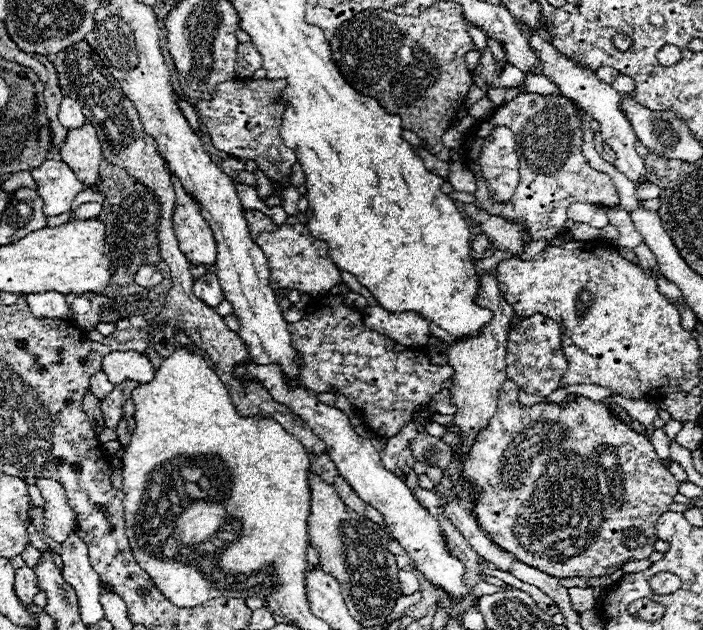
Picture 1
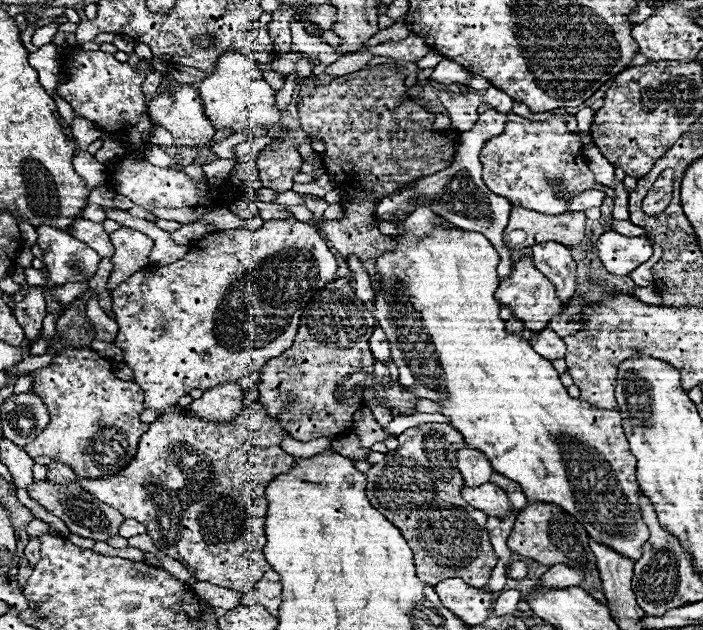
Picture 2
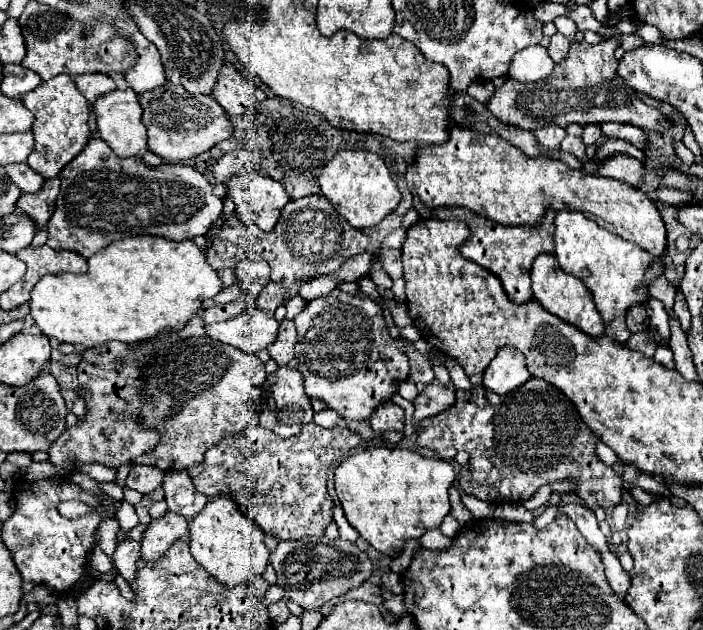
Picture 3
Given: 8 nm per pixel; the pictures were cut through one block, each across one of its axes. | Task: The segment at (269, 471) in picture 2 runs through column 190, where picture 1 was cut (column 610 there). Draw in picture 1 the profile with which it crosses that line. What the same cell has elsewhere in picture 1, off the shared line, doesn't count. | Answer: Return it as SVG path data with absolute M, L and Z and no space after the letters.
M506 380L500 388L498 394L498 412L490 420L490 424L482 430L482 434L476 438L466 462L464 462L464 478L468 482L476 484L482 488L482 498L478 500L474 508L474 518L478 520L480 528L492 538L494 544L498 544L502 550L510 552L516 556L516 560L538 568L550 576L556 578L592 578L592 576L606 576L616 568L622 568L626 562L632 560L644 560L654 552L656 544L656 522L658 518L668 512L668 506L672 504L672 498L678 492L678 480L664 468L660 458L656 456L650 440L646 440L642 434L630 430L626 424L622 424L618 418L614 418L608 408L600 402L594 402L584 396L576 396L568 404L556 404L556 402L540 402L534 406L522 406L518 402L518 392L520 388L512 382Z

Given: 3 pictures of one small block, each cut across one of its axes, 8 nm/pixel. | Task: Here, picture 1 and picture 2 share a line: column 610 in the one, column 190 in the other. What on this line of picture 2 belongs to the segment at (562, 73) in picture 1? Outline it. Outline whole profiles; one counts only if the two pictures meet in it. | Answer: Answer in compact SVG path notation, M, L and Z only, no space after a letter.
M170 78L170 86L172 86L170 94L158 94L154 100L148 102L148 114L150 114L152 122L156 126L166 128L172 134L176 146L196 146L198 148L198 156L196 156L194 164L204 166L204 164L214 162L214 158L212 158L214 152L212 152L212 148L206 142L212 140L216 128L204 118L202 102L200 102L200 96L198 96L196 88L188 86L188 84L178 84L172 78Z

